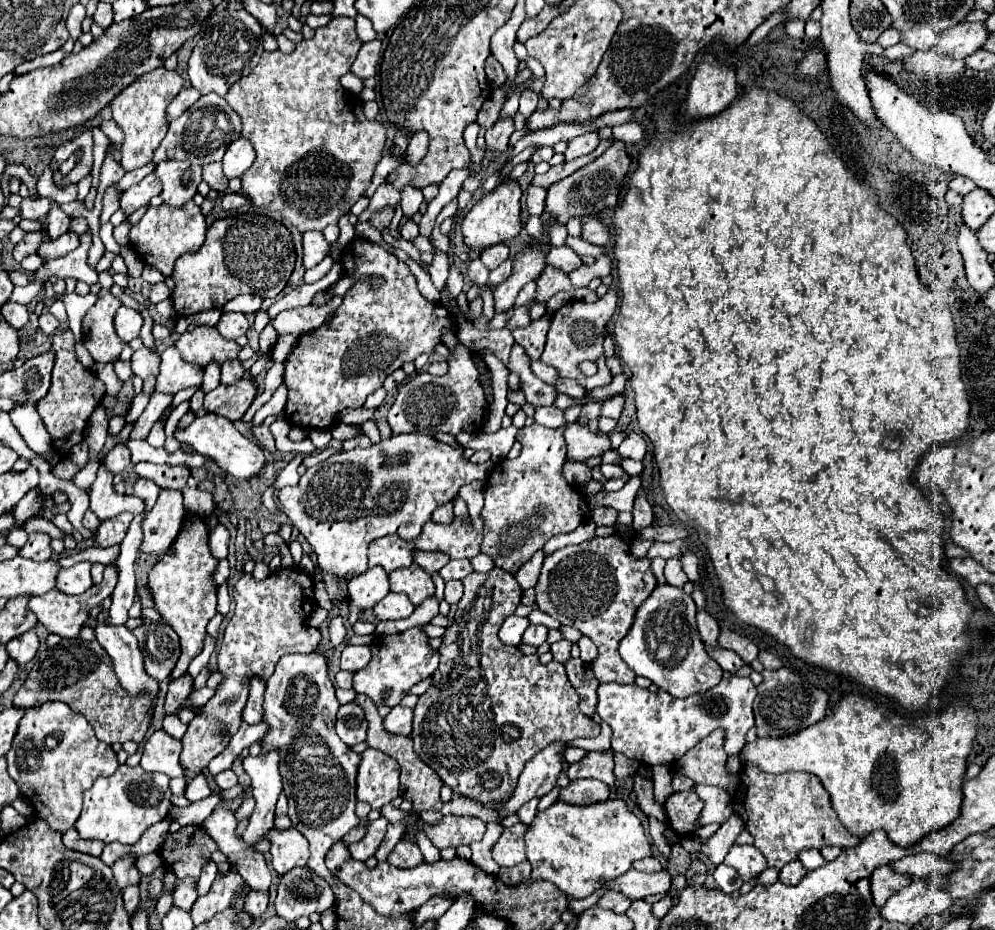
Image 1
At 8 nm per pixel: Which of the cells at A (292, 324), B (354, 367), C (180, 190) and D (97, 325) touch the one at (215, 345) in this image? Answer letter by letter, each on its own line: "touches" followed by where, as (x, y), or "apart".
A: apart
B: apart
C: apart
D: apart

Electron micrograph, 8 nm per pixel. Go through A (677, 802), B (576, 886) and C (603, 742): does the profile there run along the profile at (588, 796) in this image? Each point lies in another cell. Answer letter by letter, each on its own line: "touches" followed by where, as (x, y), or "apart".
A: apart
B: touches (582, 804)
C: apart

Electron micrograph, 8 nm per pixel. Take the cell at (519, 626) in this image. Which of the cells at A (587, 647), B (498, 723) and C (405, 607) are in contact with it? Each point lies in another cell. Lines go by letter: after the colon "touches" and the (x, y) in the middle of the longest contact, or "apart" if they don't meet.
A: apart
B: touches (499, 637)
C: apart

